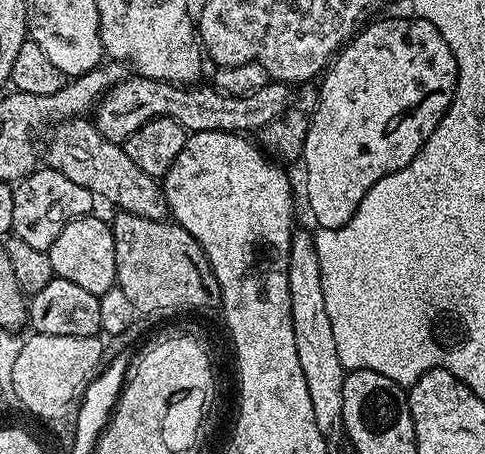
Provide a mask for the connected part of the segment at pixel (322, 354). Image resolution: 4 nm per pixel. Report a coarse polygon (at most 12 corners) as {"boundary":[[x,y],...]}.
{"boundary":[[294,231],[295,354],[327,438],[343,429],[346,368],[323,306],[319,254]]}

